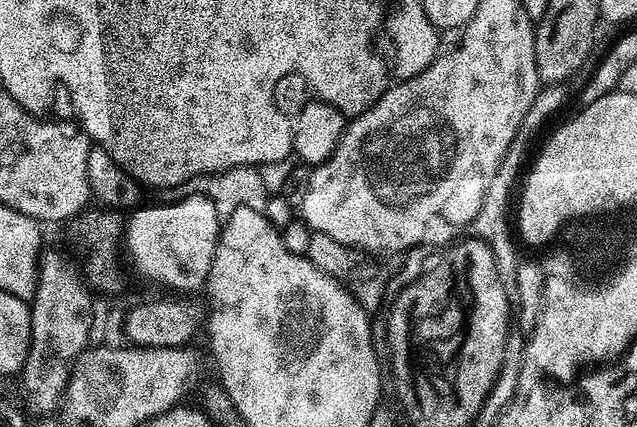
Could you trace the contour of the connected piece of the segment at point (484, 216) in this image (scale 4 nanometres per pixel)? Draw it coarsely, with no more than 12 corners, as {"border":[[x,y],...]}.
{"border":[[544,86],[485,191],[472,236],[491,246],[509,299],[519,291],[509,195],[533,135],[562,107]]}

